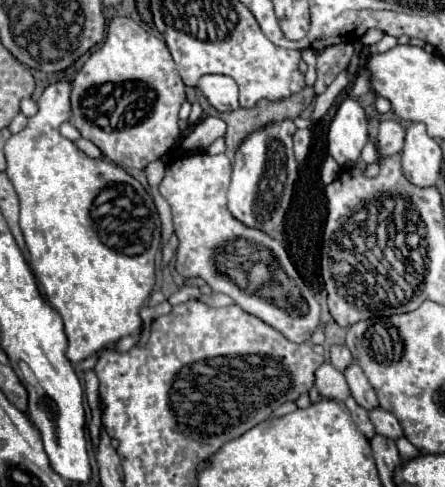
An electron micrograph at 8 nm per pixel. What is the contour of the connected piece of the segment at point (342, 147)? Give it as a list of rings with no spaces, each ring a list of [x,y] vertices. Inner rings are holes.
[[[353,98],[343,100],[327,132],[327,150],[343,168],[353,168],[367,144],[367,116]]]

